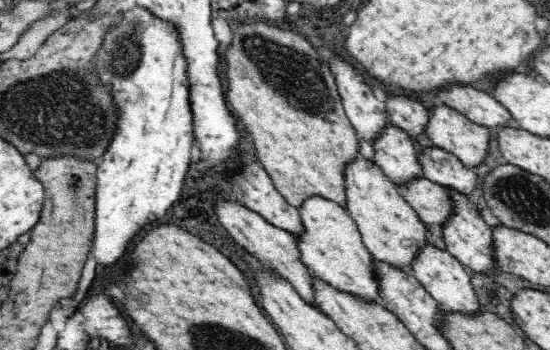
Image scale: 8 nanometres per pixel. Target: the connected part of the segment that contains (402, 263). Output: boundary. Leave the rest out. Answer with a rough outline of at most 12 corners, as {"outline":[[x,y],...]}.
{"outline":[[346,165],[347,214],[377,260],[410,271],[427,245],[384,171]]}

